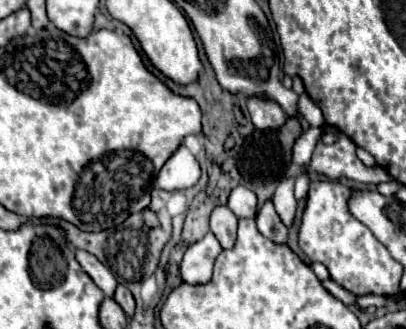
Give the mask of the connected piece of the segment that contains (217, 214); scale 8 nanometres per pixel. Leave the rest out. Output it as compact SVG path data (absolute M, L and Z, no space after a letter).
M226 205L214 207L210 215L210 231L216 235L224 249L232 247L232 243L236 241L236 223L238 223L236 215Z

